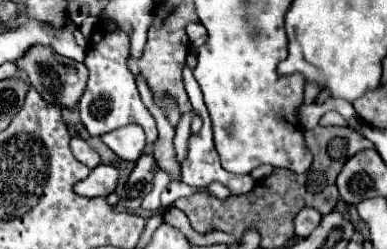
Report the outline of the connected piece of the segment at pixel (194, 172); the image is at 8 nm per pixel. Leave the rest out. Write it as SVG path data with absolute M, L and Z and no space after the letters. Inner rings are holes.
M184 65L184 71L182 71L182 79L184 79L184 87L186 87L186 93L188 97L192 99L192 108L198 116L202 119L202 131L198 135L192 135L190 137L190 149L188 149L188 159L182 163L182 177L180 181L186 183L186 185L192 185L192 187L204 187L204 185L210 185L214 181L220 181L222 185L226 185L230 189L232 195L244 195L248 191L252 191L252 187L256 185L256 181L252 179L252 175L232 175L228 171L224 171L224 167L220 165L220 157L216 155L216 147L214 147L214 141L212 141L212 127L210 127L210 116L203 100L203 94L194 75L192 69L188 65Z

